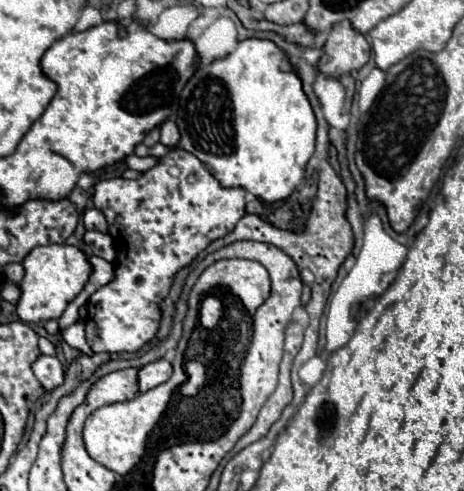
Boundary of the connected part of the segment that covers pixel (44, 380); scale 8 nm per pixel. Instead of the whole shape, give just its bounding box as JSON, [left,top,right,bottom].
[32,355,64,393]

